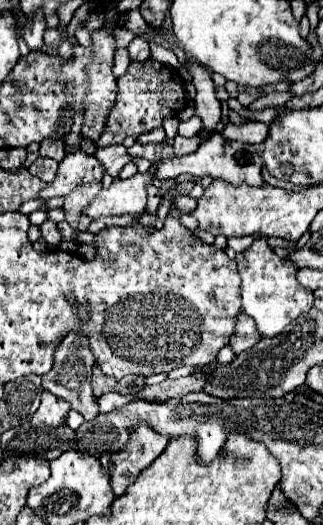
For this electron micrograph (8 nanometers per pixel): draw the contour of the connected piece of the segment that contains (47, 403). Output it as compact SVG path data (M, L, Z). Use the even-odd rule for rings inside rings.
M44 391L44 393L42 393L42 403L40 403L38 411L36 411L34 417L32 417L32 425L34 425L34 427L36 427L36 425L58 427L58 425L66 419L68 411L70 411L70 405L68 405L64 399L54 397L52 393Z

